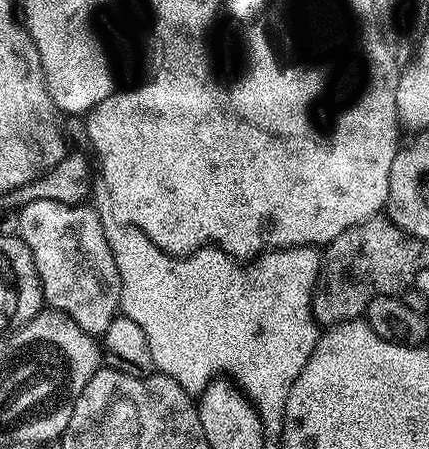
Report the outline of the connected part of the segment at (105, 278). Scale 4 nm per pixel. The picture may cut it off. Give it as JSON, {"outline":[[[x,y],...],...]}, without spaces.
{"outline":[[[37,199],[18,210],[18,236],[33,255],[44,302],[54,312],[64,313],[81,331],[102,335],[121,309],[121,275],[113,263],[113,251],[101,231],[98,208],[90,204],[65,205]]]}

